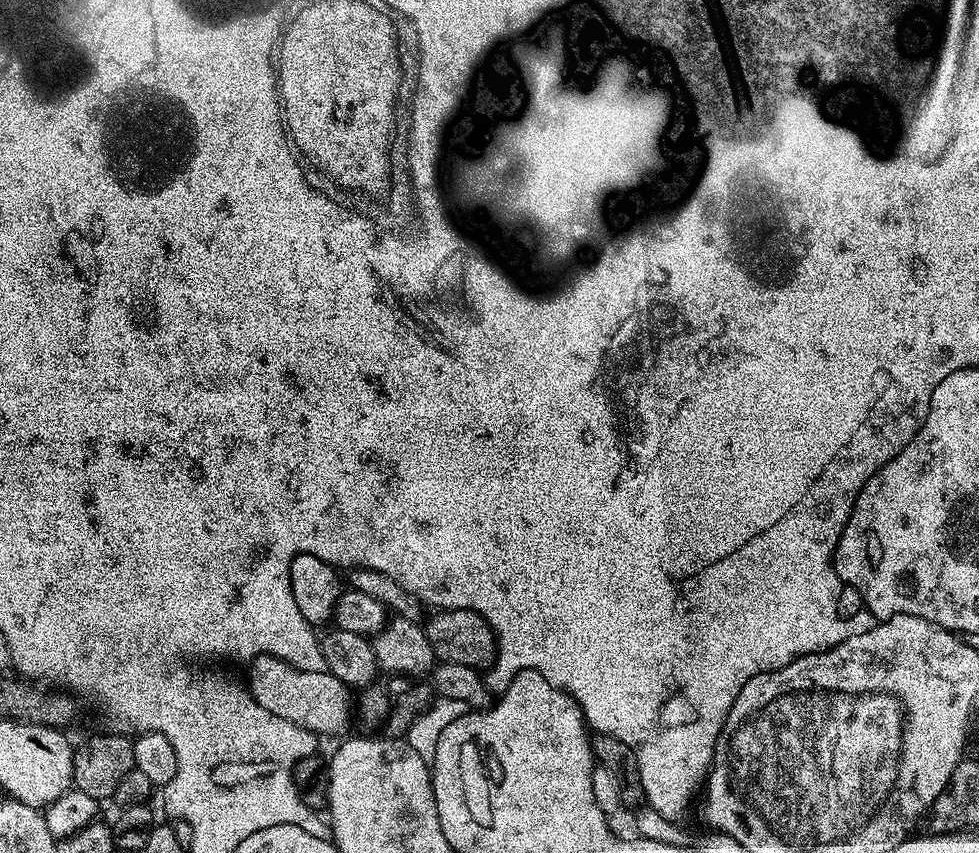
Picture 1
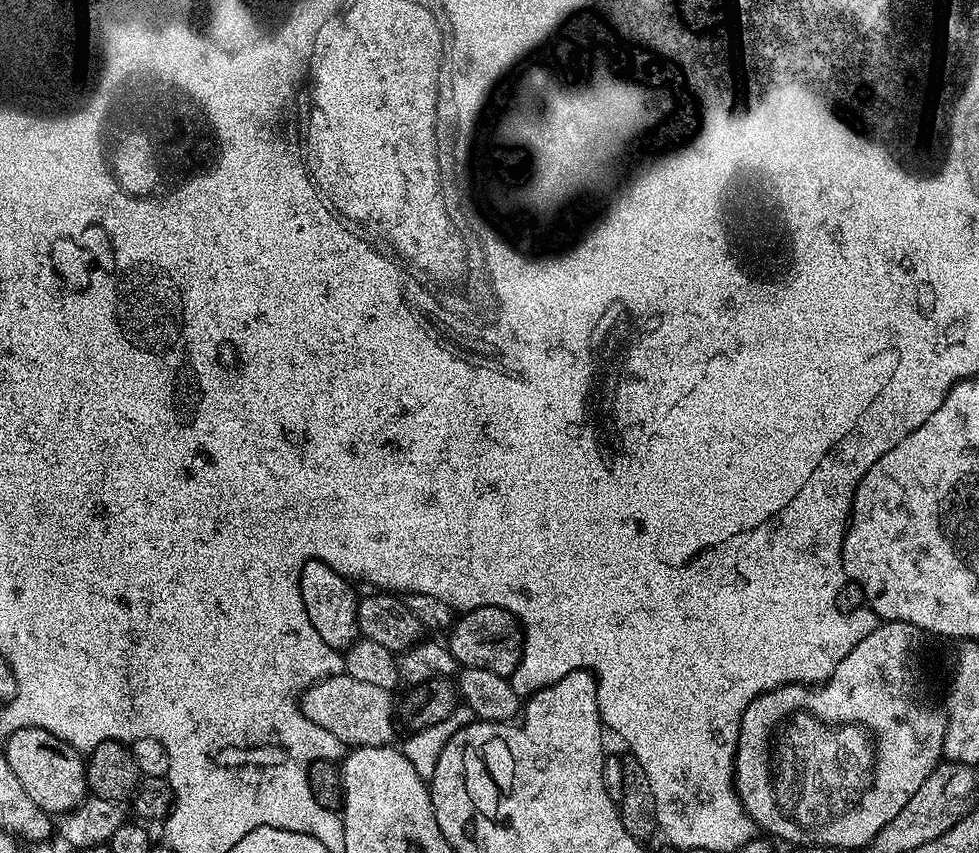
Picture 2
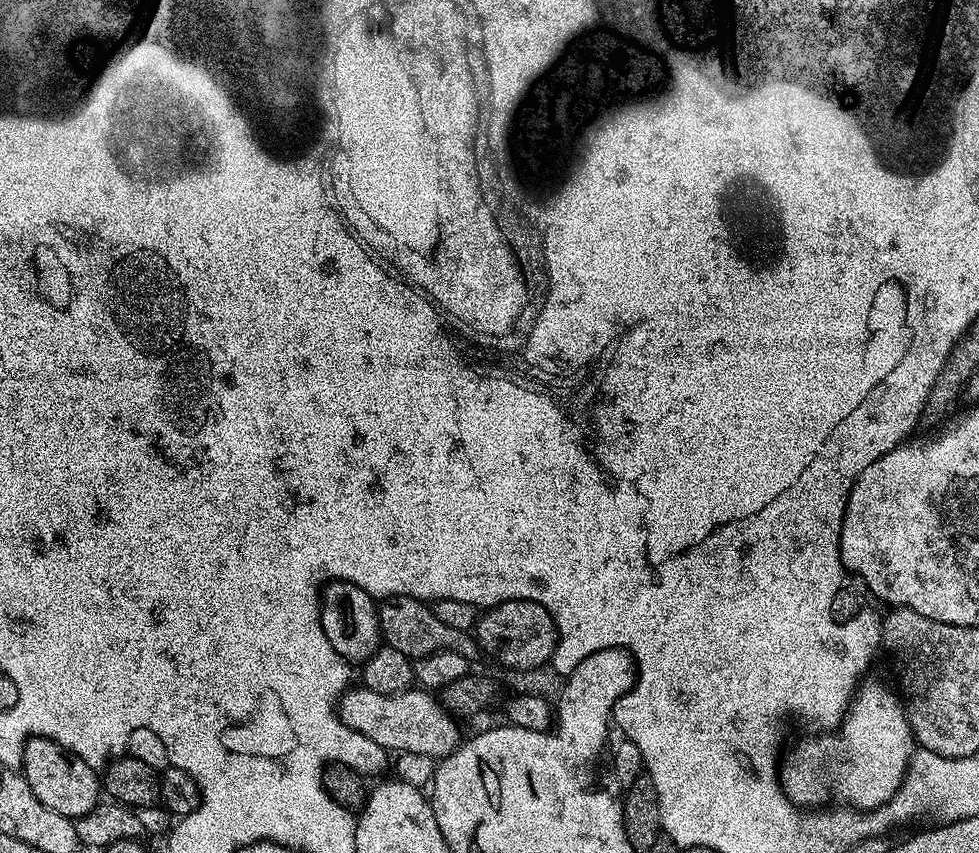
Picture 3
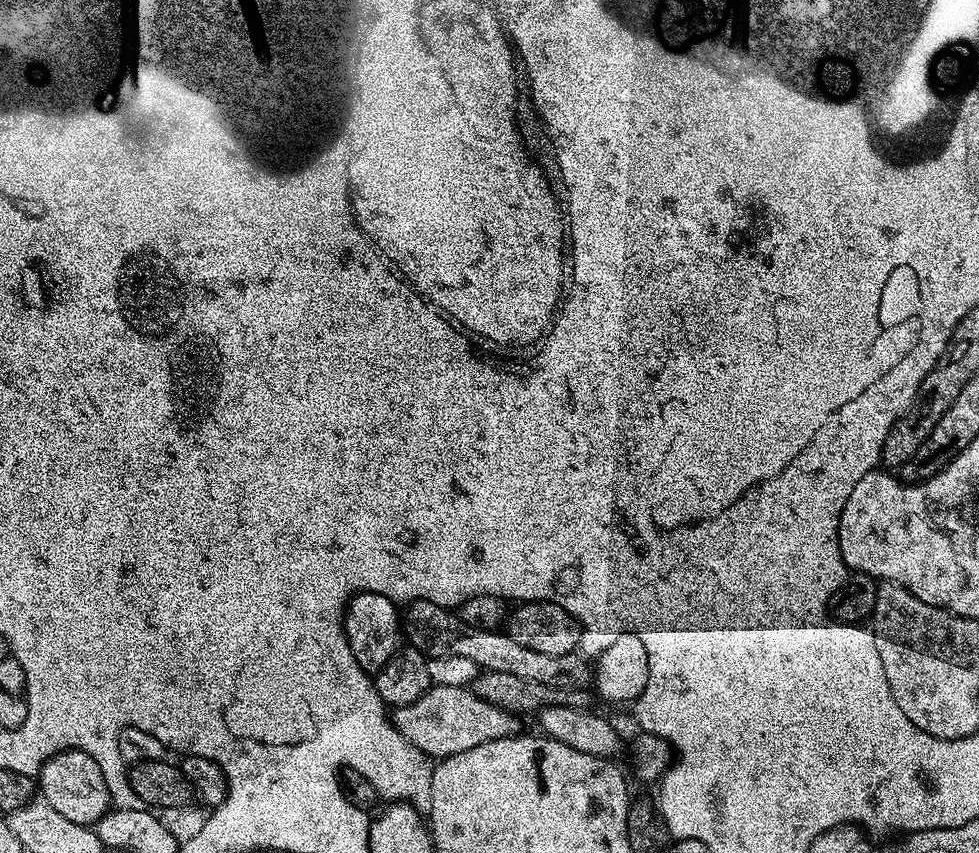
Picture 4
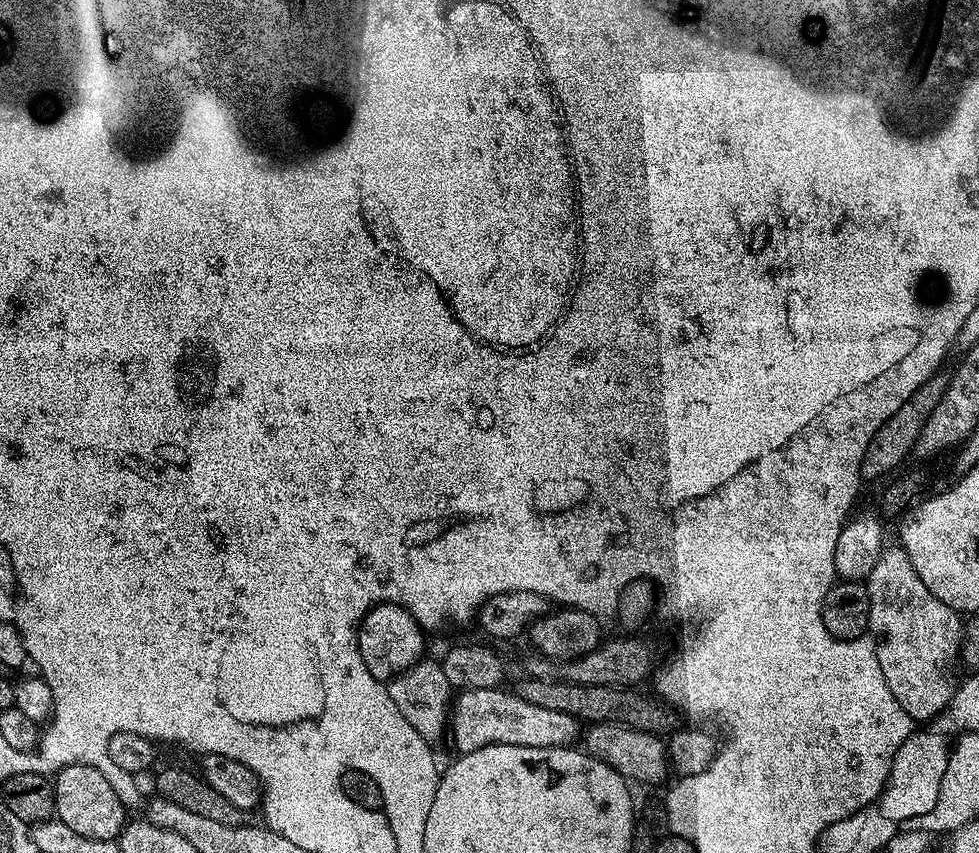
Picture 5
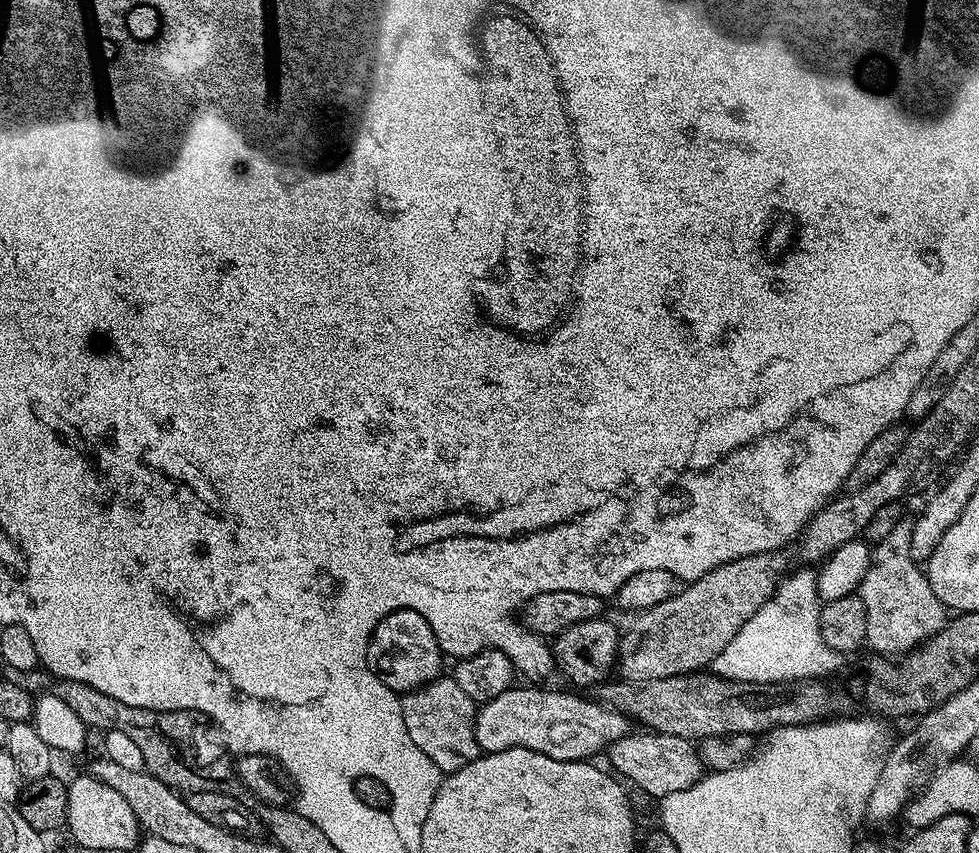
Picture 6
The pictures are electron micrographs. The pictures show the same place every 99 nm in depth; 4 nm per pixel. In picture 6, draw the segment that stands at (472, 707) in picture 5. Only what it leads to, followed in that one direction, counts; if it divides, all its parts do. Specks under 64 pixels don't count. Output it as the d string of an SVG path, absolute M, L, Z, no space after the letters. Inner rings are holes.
M507 688L498 694L498 698L479 705L476 714L476 741L484 754L525 748L559 760L588 760L595 752L603 753L618 738L628 735L629 731L630 721L618 709L610 708L595 698L587 700L572 692L551 692L548 688Z

